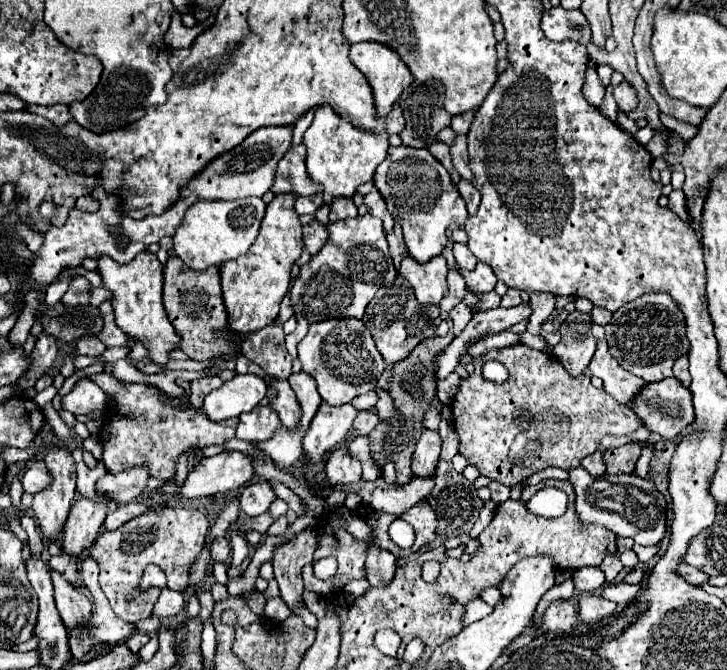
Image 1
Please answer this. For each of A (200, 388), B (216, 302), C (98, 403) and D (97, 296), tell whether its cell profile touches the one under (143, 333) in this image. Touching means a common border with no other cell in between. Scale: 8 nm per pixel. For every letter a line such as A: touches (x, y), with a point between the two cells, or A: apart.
A: apart
B: touches (165, 309)
C: apart
D: touches (111, 293)

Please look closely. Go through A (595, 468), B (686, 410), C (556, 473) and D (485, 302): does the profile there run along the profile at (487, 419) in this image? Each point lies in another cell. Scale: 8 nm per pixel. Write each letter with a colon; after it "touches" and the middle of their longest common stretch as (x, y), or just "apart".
A: touches (587, 455)
B: touches (635, 414)
C: touches (543, 469)
D: apart

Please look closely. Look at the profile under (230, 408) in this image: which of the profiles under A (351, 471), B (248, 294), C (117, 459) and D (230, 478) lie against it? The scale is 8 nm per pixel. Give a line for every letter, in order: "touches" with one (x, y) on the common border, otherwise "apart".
A: apart
B: apart
C: touches (208, 418)
D: apart

